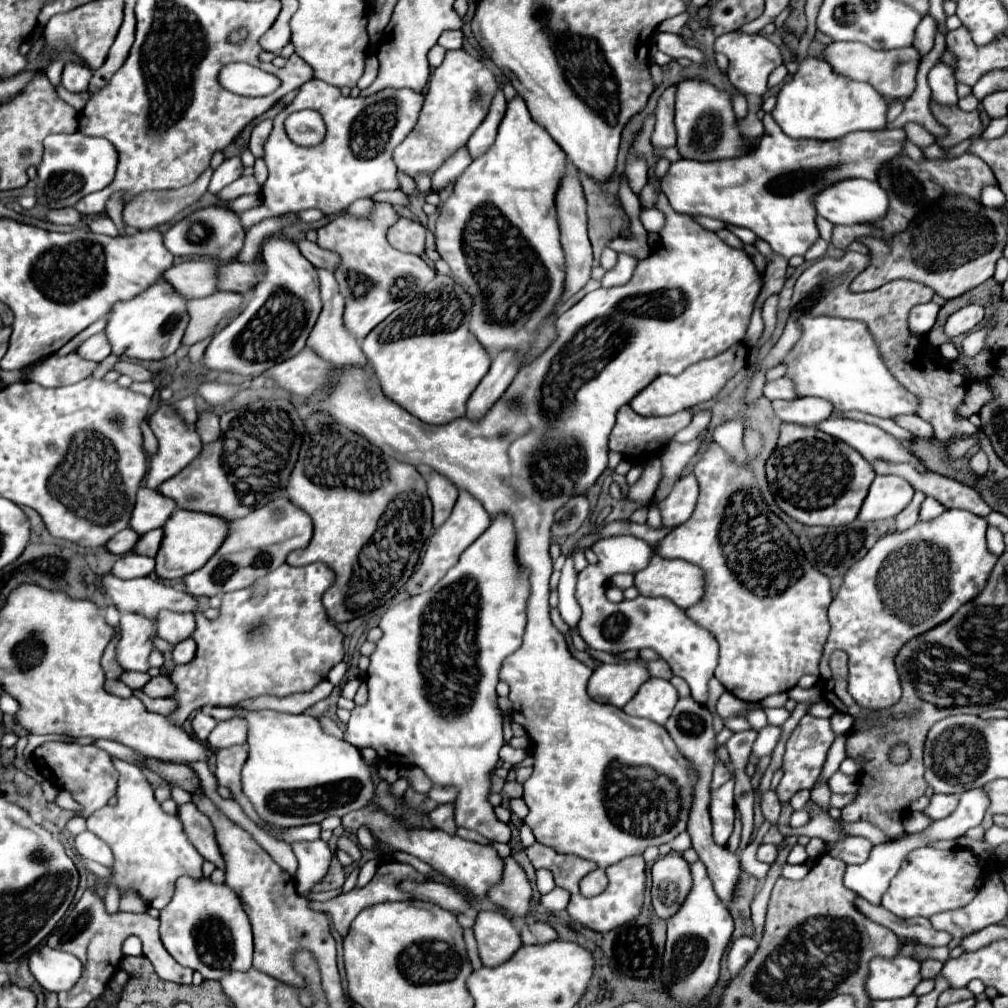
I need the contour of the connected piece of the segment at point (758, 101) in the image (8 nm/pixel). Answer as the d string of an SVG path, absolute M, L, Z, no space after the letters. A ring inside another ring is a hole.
M728 32L724 36L720 36L714 44L714 52L720 52L728 58L728 78L730 82L746 94L746 100L748 100L748 106L750 106L750 112L744 120L738 120L738 128L742 134L746 134L746 138L758 138L762 132L764 132L764 126L762 126L762 120L758 120L756 112L760 110L762 106L762 94L768 90L766 82L768 82L768 76L774 68L778 68L780 64L783 64L783 57L780 56L780 50L772 44L771 41L760 36L760 34L742 34L742 32Z

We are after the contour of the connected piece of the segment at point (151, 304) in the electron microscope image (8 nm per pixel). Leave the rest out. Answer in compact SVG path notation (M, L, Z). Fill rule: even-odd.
M158 280L136 298L114 304L104 330L112 344L112 352L136 360L160 360L174 354L182 344L182 336L190 318L186 314L186 302L188 300L182 298L182 294L178 294L170 282Z

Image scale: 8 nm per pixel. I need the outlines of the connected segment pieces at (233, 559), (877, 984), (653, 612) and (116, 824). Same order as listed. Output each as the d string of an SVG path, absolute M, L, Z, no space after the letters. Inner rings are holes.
M278 498L264 508L250 512L246 518L236 520L230 526L230 536L220 550L196 572L186 576L186 586L192 596L216 596L232 590L252 586L258 578L276 570L286 562L292 550L306 548L312 540L312 520L298 506L290 504L288 498Z
M898 956L892 960L874 958L870 962L866 990L874 1000L904 998L912 994L920 980L920 962L908 956Z
M610 536L598 540L592 550L598 556L598 562L594 566L586 566L578 574L576 586L576 600L582 608L582 618L578 622L578 634L582 640L592 650L610 654L626 652L632 648L652 648L662 660L668 662L674 676L680 676L688 682L692 698L700 704L706 704L708 680L714 676L714 668L718 664L718 642L714 636L686 618L684 610L668 598L638 596L636 600L622 600L614 604L604 596L608 580L614 574L635 574L648 565L654 554L652 546L636 536Z
M112 758L114 768L120 772L118 778L118 804L114 808L104 808L102 814L92 814L86 820L86 828L102 838L112 854L114 866L108 878L96 878L96 884L108 888L110 884L124 894L126 890L134 890L150 908L162 910L174 896L174 882L180 876L202 878L202 862L204 858L190 846L182 822L174 814L166 814L158 800L154 798L152 786L144 776L136 776L132 764L118 758Z

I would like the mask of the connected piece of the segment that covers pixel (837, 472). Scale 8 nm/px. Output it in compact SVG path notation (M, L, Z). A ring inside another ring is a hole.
M782 424L778 446L766 464L766 476L776 504L788 516L808 526L848 526L856 520L876 472L846 442L814 426Z

